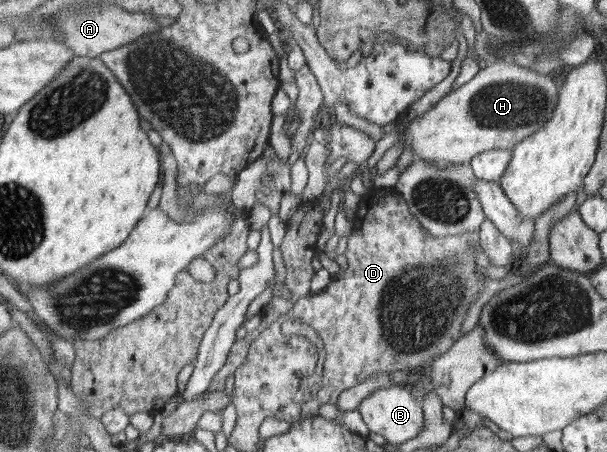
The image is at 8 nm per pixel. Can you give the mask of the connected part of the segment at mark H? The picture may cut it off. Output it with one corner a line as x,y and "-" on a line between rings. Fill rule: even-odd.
499,60
480,70
469,82
441,99
429,111
415,118
400,135
404,148
411,148
416,159
435,163
463,164
485,151
511,150
540,131
552,118
558,103
557,87
550,75
515,61

